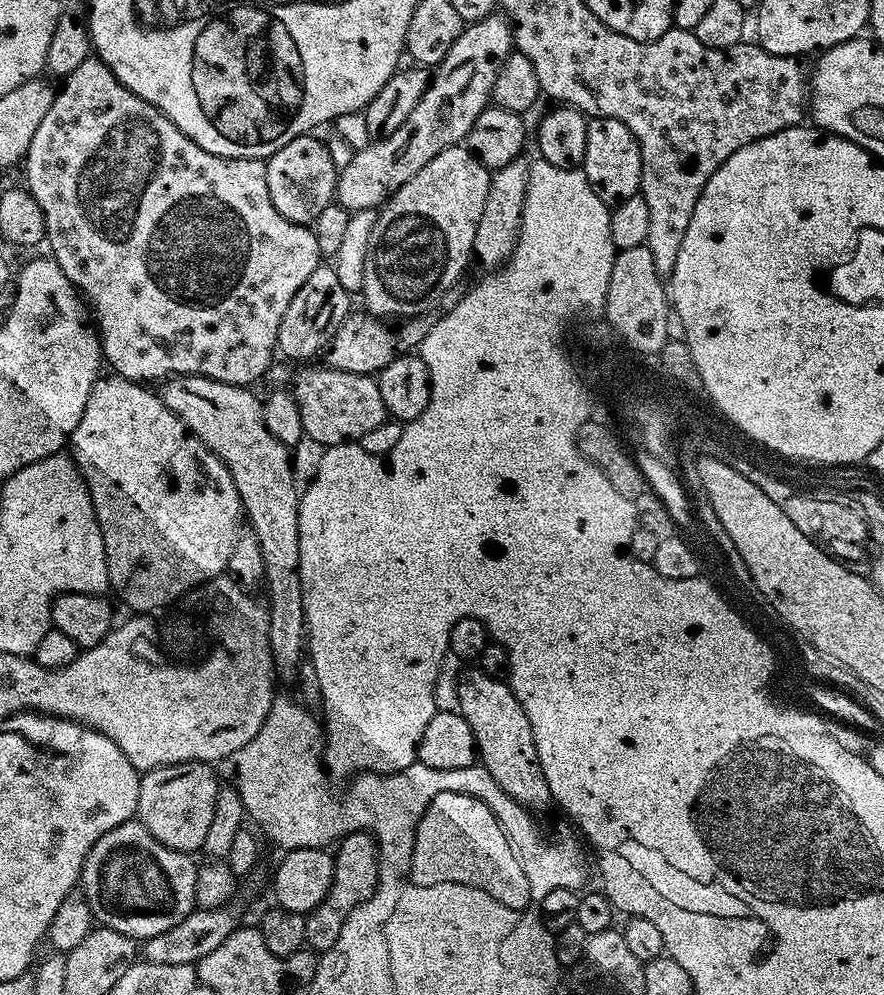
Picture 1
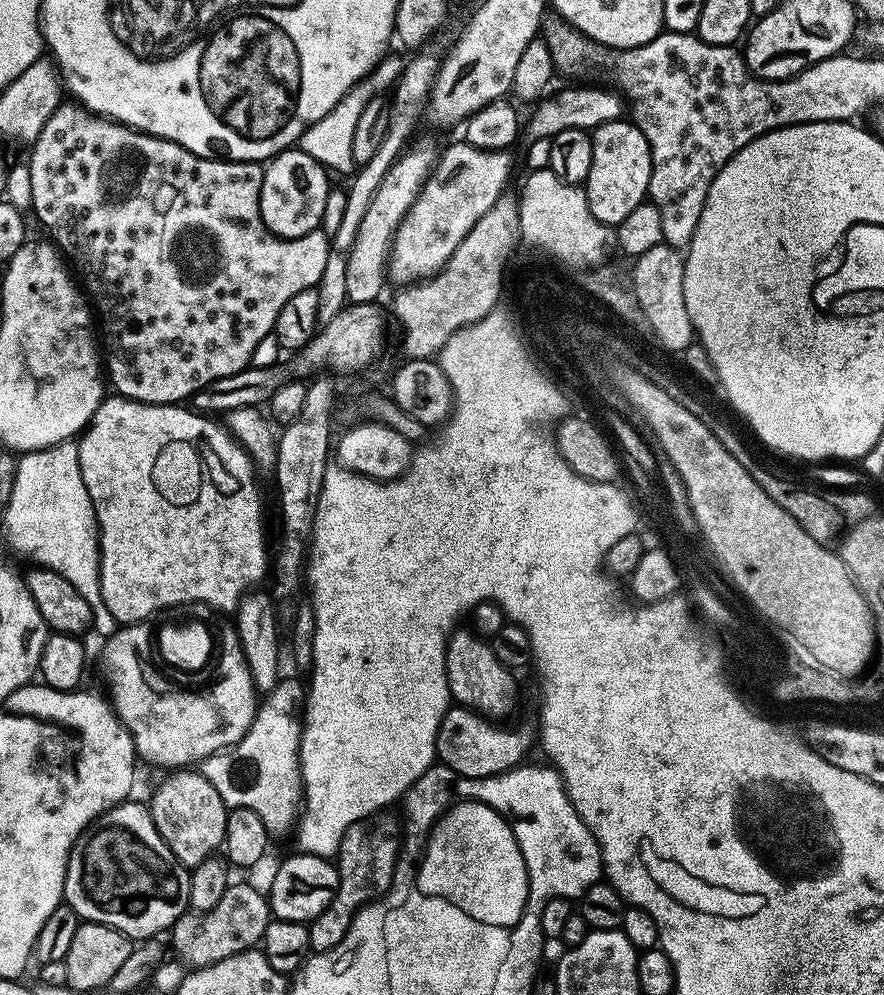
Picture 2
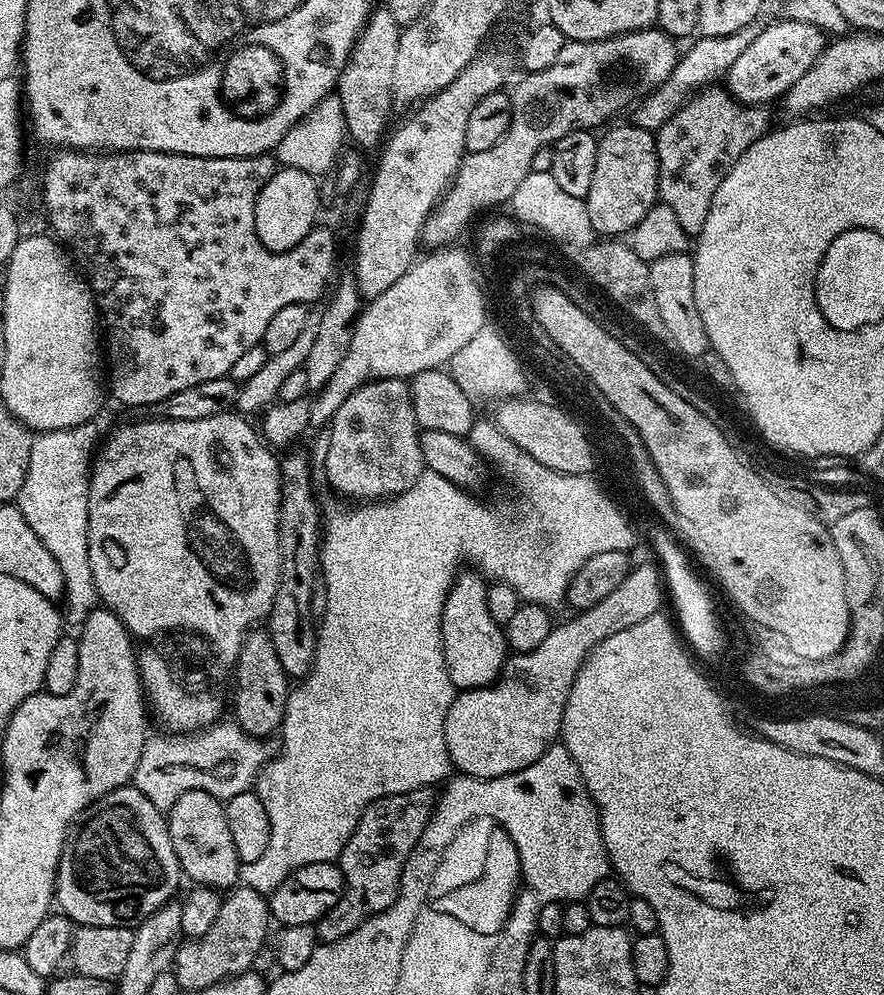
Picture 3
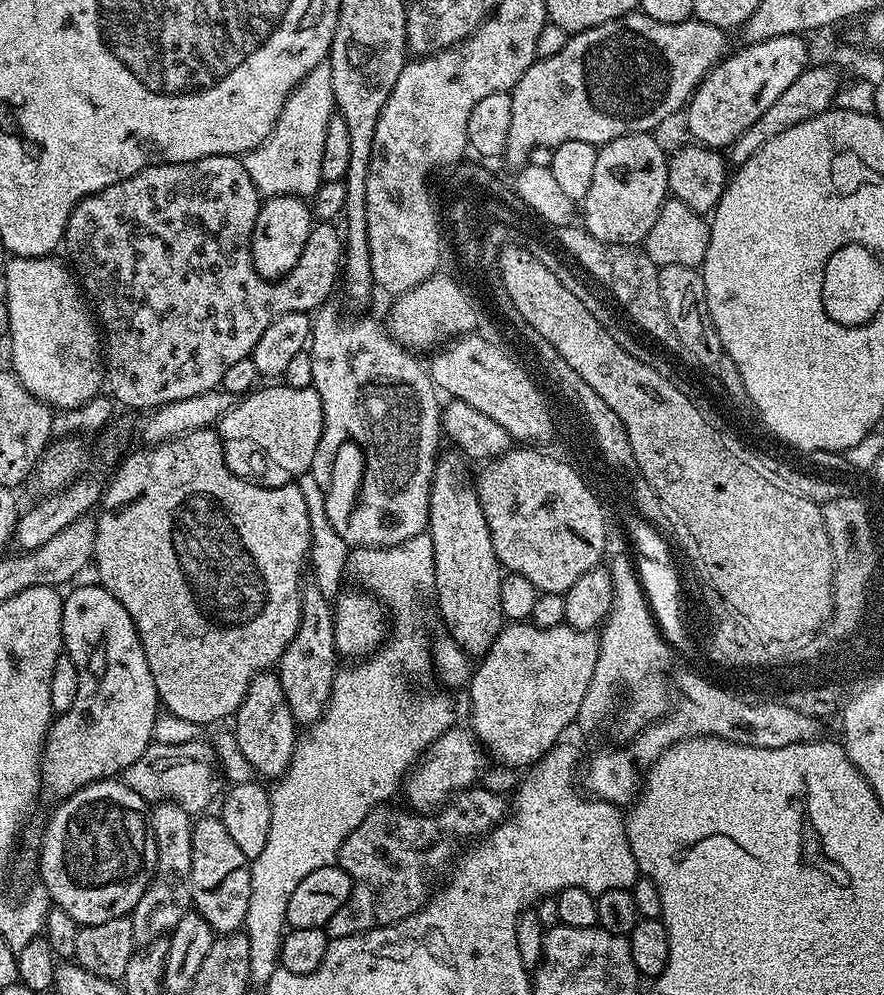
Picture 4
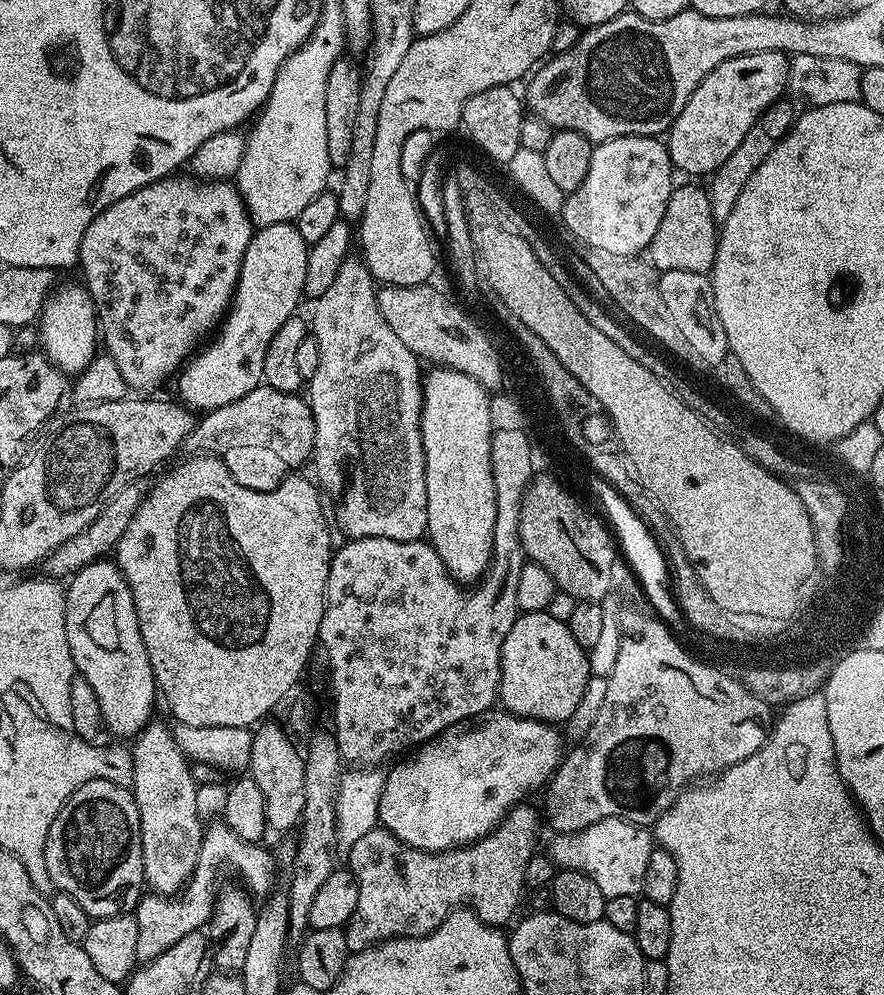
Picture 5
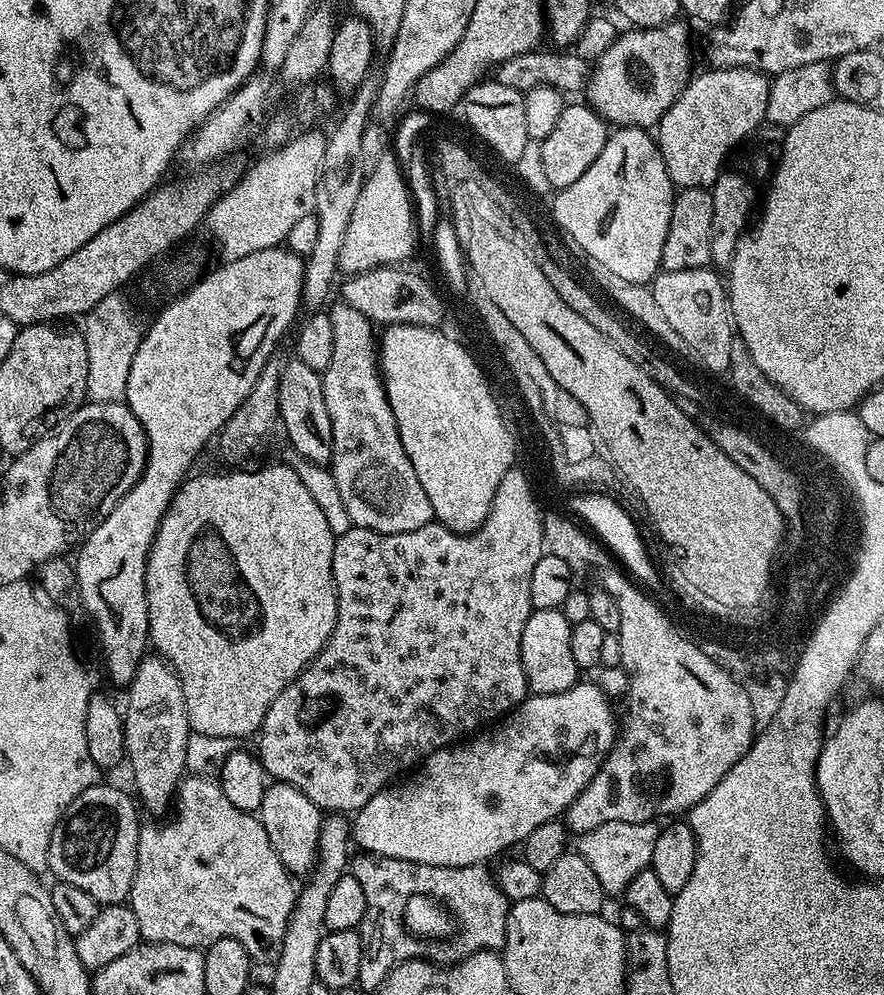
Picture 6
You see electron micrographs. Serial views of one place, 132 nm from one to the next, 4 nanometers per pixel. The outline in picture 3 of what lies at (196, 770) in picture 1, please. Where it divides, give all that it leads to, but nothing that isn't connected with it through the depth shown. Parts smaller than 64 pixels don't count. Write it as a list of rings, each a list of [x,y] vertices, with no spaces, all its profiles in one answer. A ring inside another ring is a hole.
[[[190,790],[168,809],[166,819],[174,854],[178,854],[183,875],[187,879],[189,876],[193,885],[228,890],[240,880],[242,865],[230,838],[230,826],[226,826],[226,814],[221,801],[202,790]]]

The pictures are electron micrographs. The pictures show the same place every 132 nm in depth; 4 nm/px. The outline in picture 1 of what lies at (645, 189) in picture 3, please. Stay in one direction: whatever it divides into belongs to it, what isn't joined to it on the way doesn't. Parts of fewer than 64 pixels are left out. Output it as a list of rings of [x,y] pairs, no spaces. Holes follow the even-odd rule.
[[[593,116],[586,130],[586,154],[582,170],[598,198],[609,206],[621,204],[626,198],[637,195],[642,178],[640,147],[622,122],[605,116]]]

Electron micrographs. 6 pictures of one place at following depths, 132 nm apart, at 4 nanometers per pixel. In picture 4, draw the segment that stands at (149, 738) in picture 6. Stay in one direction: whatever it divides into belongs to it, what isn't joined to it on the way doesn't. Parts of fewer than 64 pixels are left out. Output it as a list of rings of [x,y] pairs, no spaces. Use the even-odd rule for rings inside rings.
[[[172,801],[157,803],[150,812],[152,833],[155,834],[156,868],[142,898],[130,913],[131,929],[139,947],[171,933],[193,907],[192,876],[193,870],[193,817],[180,804]]]

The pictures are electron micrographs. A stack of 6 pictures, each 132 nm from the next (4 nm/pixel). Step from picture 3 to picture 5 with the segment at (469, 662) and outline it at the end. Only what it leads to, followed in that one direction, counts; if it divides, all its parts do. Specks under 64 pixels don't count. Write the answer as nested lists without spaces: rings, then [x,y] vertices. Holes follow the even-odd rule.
[[[436,366],[431,369],[433,372],[423,377],[424,386],[424,409],[420,415],[420,429],[422,430],[422,446],[424,447],[424,469],[426,470],[426,510],[428,511],[428,531],[427,539],[434,546],[434,550],[446,566],[446,570],[461,585],[468,586],[479,581],[484,573],[488,571],[489,564],[492,563],[492,543],[494,542],[494,522],[496,521],[496,495],[494,494],[494,474],[492,473],[492,463],[490,462],[490,450],[492,449],[492,434],[494,423],[492,415],[494,409],[490,403],[489,389],[483,384],[479,384],[474,378],[462,374],[458,370],[447,366]]]

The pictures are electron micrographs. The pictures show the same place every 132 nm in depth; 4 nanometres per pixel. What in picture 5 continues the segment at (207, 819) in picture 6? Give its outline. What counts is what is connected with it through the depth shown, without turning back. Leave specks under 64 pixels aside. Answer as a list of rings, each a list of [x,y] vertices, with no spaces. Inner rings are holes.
[[[223,822],[210,823],[203,829],[201,848],[198,850],[197,864],[193,868],[188,883],[175,895],[141,895],[134,909],[138,922],[137,961],[153,960],[174,942],[182,942],[186,934],[203,929],[212,919],[212,908],[216,905],[216,894],[227,872],[237,872],[239,883],[253,897],[267,897],[273,891],[272,879],[276,876],[276,860],[264,849],[260,842],[243,840]]]

